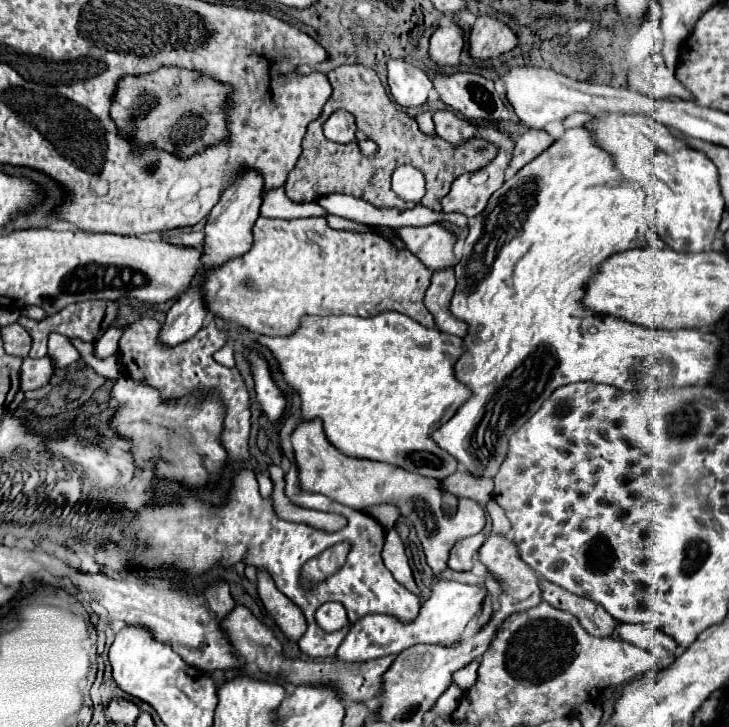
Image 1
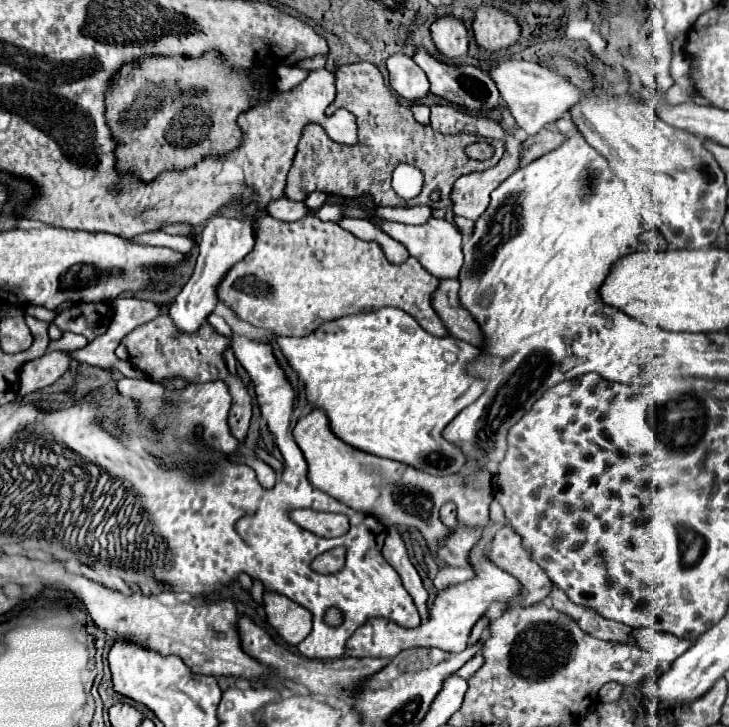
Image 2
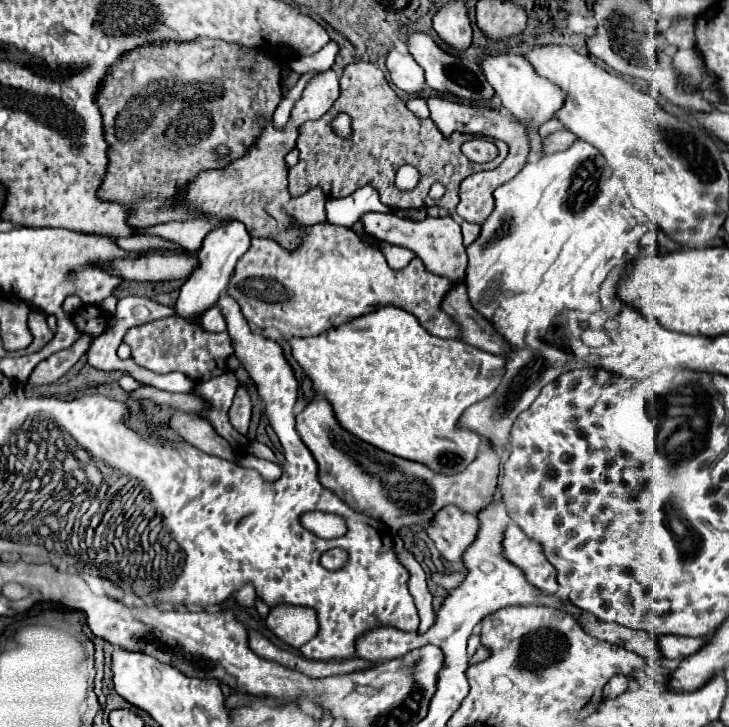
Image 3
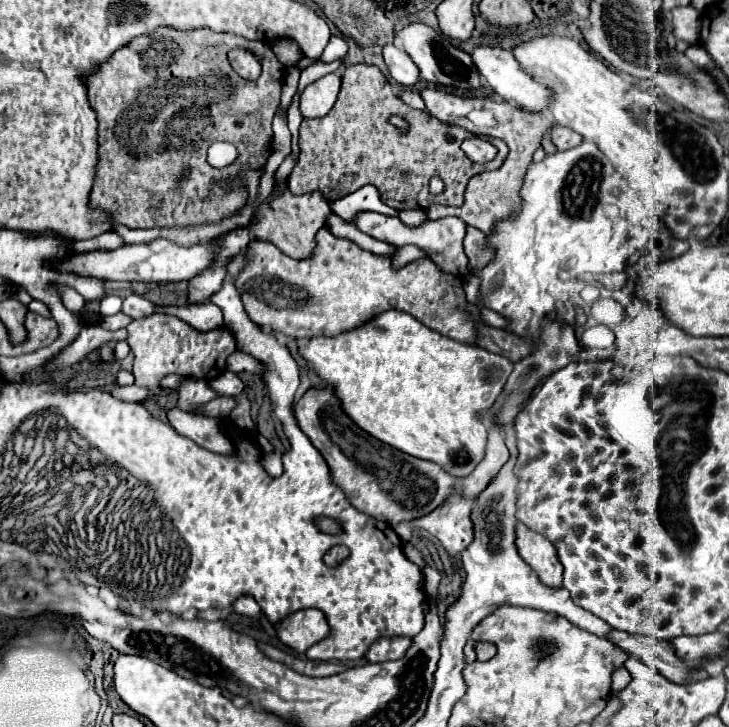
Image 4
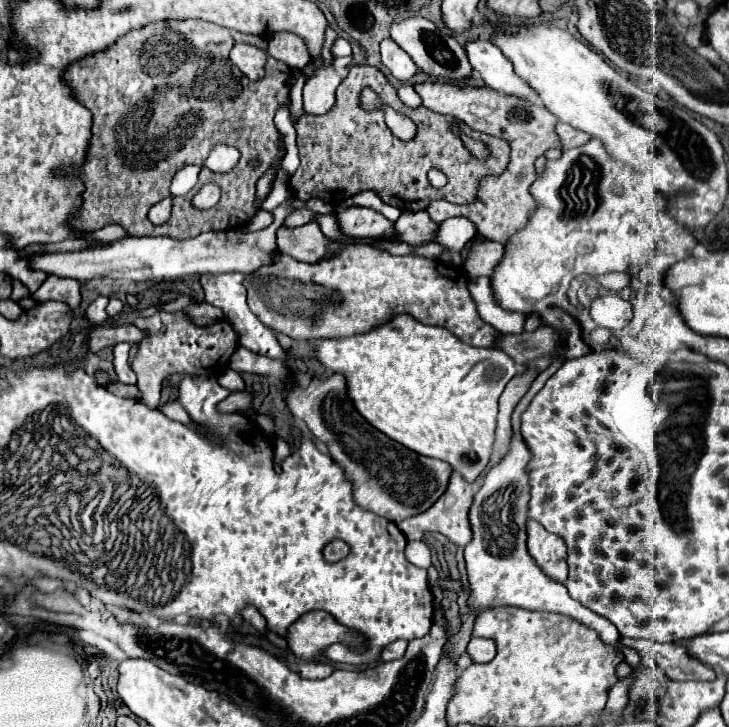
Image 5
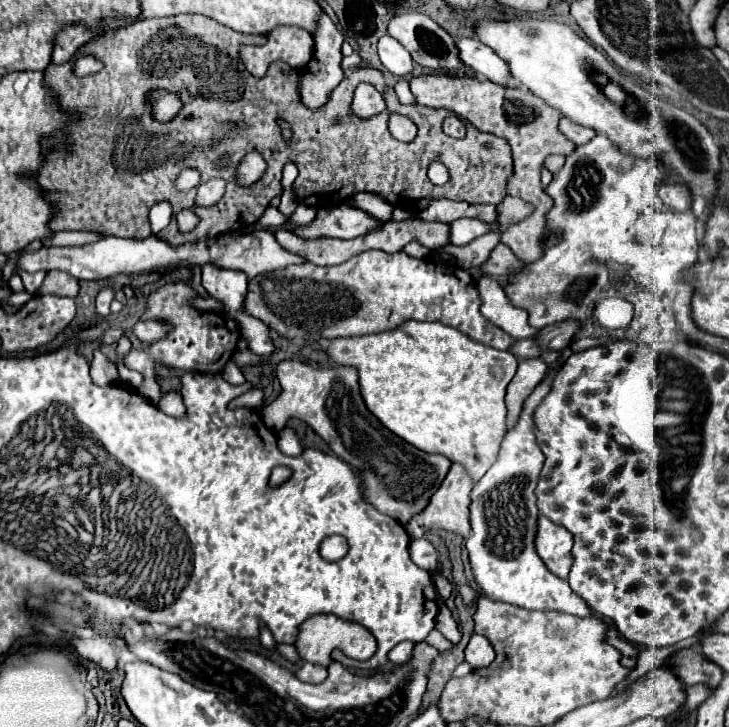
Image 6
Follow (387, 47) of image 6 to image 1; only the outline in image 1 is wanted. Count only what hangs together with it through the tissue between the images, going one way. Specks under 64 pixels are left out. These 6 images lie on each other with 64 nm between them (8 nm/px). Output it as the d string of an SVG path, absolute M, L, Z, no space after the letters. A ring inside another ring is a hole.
M388 60L388 86L392 98L402 108L418 108L428 100L432 82L428 76L414 64L406 60Z

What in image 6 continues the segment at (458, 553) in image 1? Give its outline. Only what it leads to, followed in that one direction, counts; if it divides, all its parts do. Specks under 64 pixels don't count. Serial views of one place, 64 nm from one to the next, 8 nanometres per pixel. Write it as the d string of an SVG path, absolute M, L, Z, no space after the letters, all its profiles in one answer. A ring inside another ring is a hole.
M452 462L444 482L440 484L440 488L432 494L432 500L428 502L428 506L416 514L408 524L406 524L406 530L412 538L422 538L422 534L426 530L432 530L432 528L438 528L438 530L448 530L448 532L456 532L460 534L462 538L468 538L470 534L470 512L468 512L468 506L470 506L470 490L472 490L474 482L472 478L468 476L466 468L462 464L456 464Z

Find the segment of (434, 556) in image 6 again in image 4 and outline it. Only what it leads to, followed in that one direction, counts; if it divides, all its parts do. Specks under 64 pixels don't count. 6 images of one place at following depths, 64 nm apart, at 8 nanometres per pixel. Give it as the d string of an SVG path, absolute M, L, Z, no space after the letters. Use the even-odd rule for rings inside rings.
M407 543L403 548L405 556L420 568L424 568L426 562L421 552L415 549L410 543Z

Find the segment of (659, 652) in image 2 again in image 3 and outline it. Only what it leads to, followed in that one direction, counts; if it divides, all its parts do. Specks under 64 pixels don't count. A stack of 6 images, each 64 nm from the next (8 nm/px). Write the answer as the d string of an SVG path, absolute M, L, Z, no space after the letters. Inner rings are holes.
M658 636L660 650L662 650L664 658L668 658L668 660L684 660L684 656L692 656L692 652L704 648L704 640L708 640L708 636L704 636L704 638L688 638L688 636Z

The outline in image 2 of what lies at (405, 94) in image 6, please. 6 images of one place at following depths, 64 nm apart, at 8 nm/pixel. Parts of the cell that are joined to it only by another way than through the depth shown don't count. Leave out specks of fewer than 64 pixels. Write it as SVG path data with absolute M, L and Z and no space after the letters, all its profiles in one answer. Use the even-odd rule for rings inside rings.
M412 104L410 110L418 122L422 122L422 124L430 122L430 108L426 104Z

